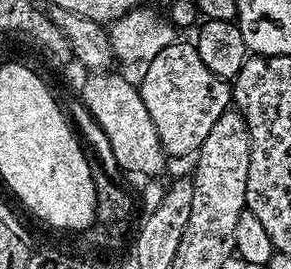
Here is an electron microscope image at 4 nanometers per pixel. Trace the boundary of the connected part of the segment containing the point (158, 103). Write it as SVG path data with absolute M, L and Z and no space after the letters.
M174 42L159 50L159 54L144 65L142 72L145 73L139 79L143 106L147 106L147 114L151 114L151 122L155 122L161 148L169 158L192 157L201 147L203 138L211 134L211 126L219 122L224 112L230 111L233 98L230 81L211 74L192 43L181 43Z

